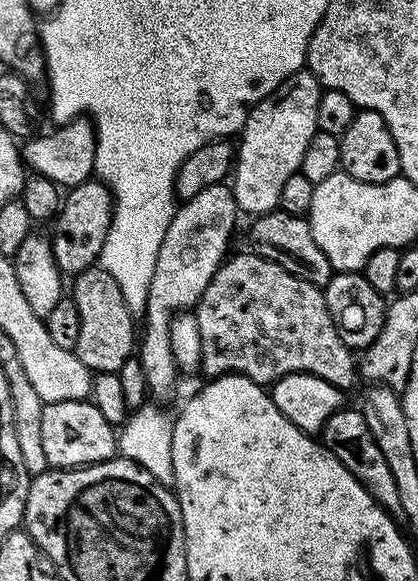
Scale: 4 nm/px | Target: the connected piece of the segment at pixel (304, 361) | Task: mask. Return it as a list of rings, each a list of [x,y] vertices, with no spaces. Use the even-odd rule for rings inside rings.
[[[234,255],[223,260],[213,281],[209,281],[205,293],[195,304],[195,323],[187,319],[191,317],[180,313],[169,325],[169,345],[173,348],[176,372],[180,376],[191,375],[200,363],[207,377],[244,375],[254,383],[274,385],[281,377],[304,371],[306,375],[316,375],[329,381],[329,385],[350,389],[357,380],[357,359],[351,356],[354,355],[352,348],[341,341],[333,325],[333,317],[329,317],[322,290],[281,269],[281,265],[269,261],[264,255]]]

